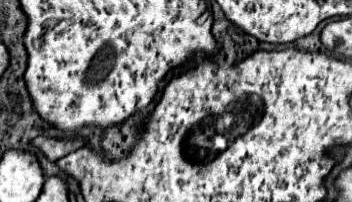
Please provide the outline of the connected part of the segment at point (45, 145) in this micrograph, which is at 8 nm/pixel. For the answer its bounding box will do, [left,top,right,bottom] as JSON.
[30,136,84,162]

